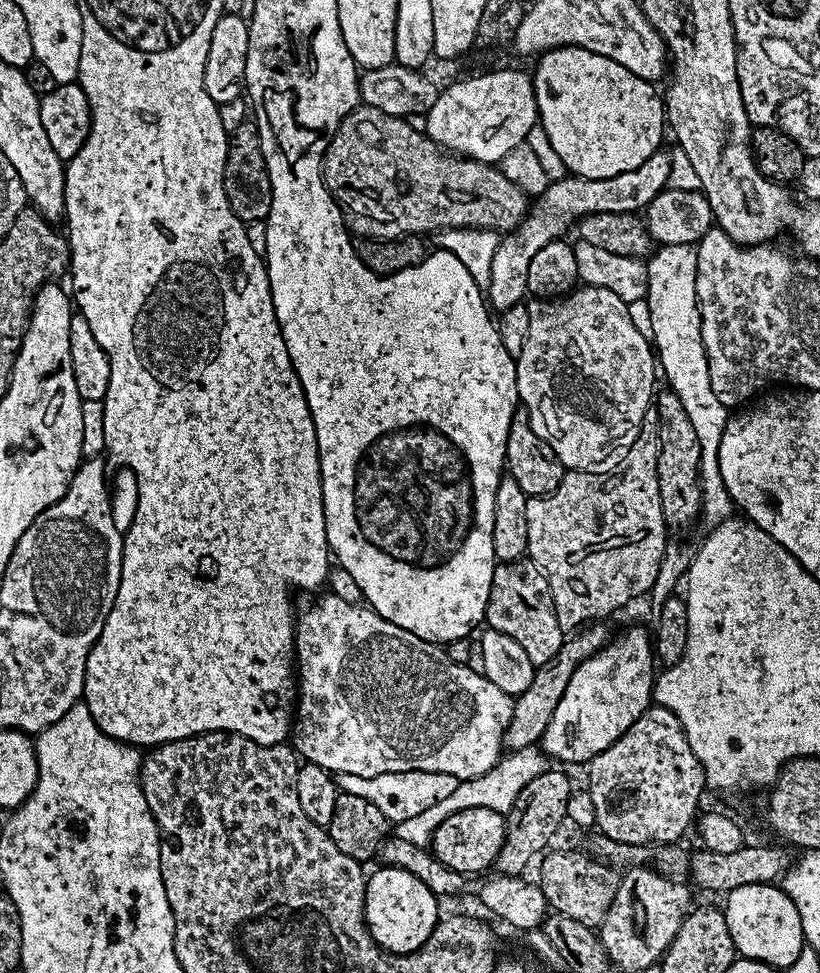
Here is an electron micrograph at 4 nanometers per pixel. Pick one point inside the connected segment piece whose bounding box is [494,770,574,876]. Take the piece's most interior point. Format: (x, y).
(540, 807)

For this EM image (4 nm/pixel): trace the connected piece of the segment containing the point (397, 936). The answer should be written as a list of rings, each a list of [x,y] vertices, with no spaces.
[[[387,866],[378,868],[373,876],[371,873],[367,877],[364,886],[364,923],[368,925],[368,932],[376,939],[376,943],[388,952],[406,954],[418,950],[426,942],[426,938],[430,938],[430,934],[436,928],[438,897],[427,888],[425,882],[420,881],[418,877],[408,873],[403,868]]]

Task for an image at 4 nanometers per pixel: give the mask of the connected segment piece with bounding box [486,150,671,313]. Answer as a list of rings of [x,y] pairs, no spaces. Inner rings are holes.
[[[658,150],[650,158],[646,158],[646,162],[642,162],[642,166],[638,166],[634,170],[626,170],[622,174],[614,174],[614,178],[598,178],[591,180],[585,176],[565,175],[563,178],[556,178],[551,181],[552,184],[540,196],[540,201],[536,205],[527,209],[526,215],[521,220],[519,226],[513,228],[510,232],[505,232],[499,237],[496,249],[494,250],[494,258],[490,262],[490,280],[486,289],[486,300],[497,313],[502,313],[512,304],[519,304],[525,299],[528,292],[528,283],[526,282],[526,274],[530,266],[530,258],[534,258],[534,254],[538,254],[538,250],[542,250],[542,246],[546,246],[552,240],[559,240],[565,235],[571,224],[575,225],[583,216],[590,214],[618,214],[619,212],[639,213],[641,210],[647,209],[648,203],[652,201],[659,192],[663,192],[668,185],[670,174],[671,158],[667,151]]]

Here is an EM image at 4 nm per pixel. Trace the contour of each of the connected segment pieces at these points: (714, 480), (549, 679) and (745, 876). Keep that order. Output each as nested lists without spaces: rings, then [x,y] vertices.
[[[665,244],[651,253],[647,265],[646,305],[648,320],[652,323],[650,336],[654,341],[654,352],[662,376],[668,379],[667,387],[682,398],[682,406],[690,422],[694,422],[694,434],[698,434],[700,447],[700,516],[708,526],[715,526],[734,512],[732,496],[722,482],[722,470],[718,466],[718,446],[730,412],[722,402],[718,402],[718,394],[714,394],[714,386],[710,386],[710,370],[700,329],[700,307],[696,305],[695,247],[691,244]]]
[[[588,626],[569,635],[554,659],[549,664],[541,664],[537,667],[534,682],[530,682],[530,686],[522,695],[515,697],[512,717],[504,731],[503,747],[505,749],[524,750],[535,745],[532,743],[535,740],[537,743],[543,737],[544,730],[554,714],[554,706],[558,706],[558,702],[562,702],[562,694],[566,690],[574,670],[580,665],[580,661],[592,655],[605,643],[606,635],[604,636],[602,629],[596,627],[600,626]]]
[[[679,843],[660,844],[655,849],[656,861],[655,867],[663,872],[665,876],[673,878],[683,877],[683,872],[689,868],[692,871],[691,883],[697,884],[700,888],[709,888],[712,892],[721,892],[727,894],[738,890],[738,886],[750,886],[751,884],[771,884],[779,881],[784,873],[790,867],[790,859],[788,860],[789,849],[775,848],[772,844],[756,844],[745,846],[734,850],[730,854],[718,854],[714,850],[701,847],[700,852],[696,852],[689,858],[686,853],[680,849]]]

